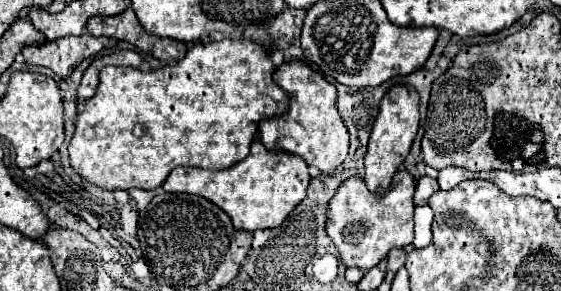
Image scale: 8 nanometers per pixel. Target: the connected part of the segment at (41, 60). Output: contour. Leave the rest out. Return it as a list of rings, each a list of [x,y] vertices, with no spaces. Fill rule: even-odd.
[[[83,33],[81,37],[63,37],[39,47],[23,47],[21,53],[31,65],[41,65],[55,71],[59,77],[69,77],[83,59],[97,55],[103,47],[103,39]]]

